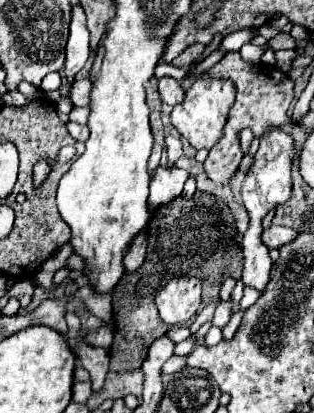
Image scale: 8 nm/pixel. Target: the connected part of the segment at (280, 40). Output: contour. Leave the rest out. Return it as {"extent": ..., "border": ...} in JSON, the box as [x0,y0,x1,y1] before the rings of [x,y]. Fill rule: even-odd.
{"extent":[269,32,295,50],"border":[[[281,32],[281,34],[277,34],[275,38],[271,38],[269,40],[269,44],[271,44],[271,48],[273,50],[287,50],[287,48],[291,48],[291,50],[295,50],[295,40],[293,40],[293,36],[289,34],[289,32]]]}

